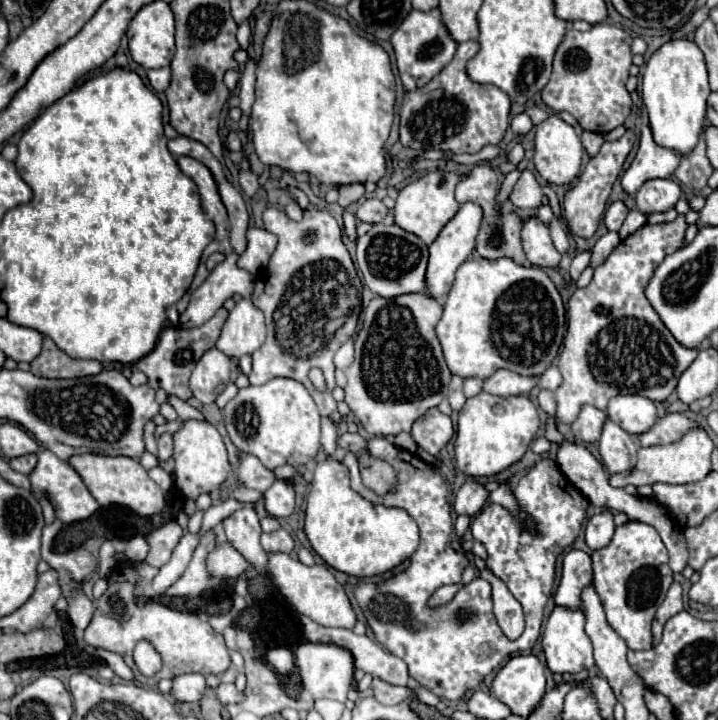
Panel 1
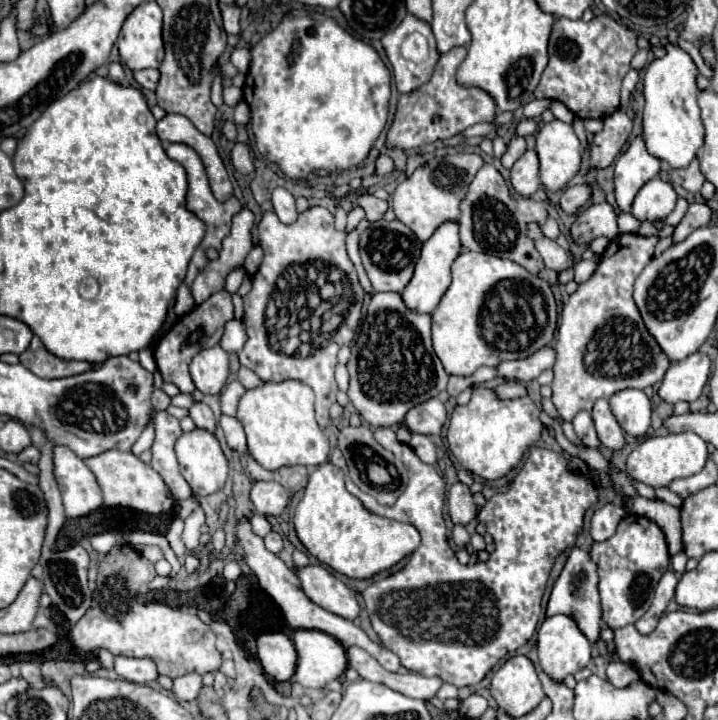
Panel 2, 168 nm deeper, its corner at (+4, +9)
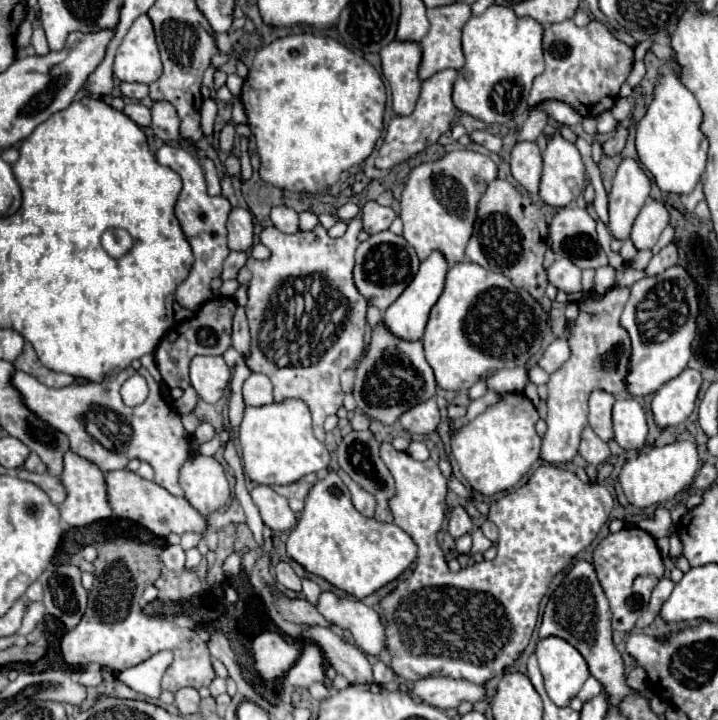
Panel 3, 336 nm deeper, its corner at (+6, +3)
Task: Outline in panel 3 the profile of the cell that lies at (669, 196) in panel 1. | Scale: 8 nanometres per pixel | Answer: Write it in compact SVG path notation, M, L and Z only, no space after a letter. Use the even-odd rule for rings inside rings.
M650 198L632 226L630 240L634 242L636 250L650 250L666 226L668 226L668 210L664 208L662 202Z

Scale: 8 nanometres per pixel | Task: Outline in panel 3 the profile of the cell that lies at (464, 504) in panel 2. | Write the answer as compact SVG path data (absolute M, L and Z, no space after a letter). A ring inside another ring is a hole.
M460 506L454 508L452 514L450 514L450 520L448 520L448 532L450 532L450 536L456 540L456 538L468 534L470 530L472 530L472 520L466 514L466 510L460 508Z

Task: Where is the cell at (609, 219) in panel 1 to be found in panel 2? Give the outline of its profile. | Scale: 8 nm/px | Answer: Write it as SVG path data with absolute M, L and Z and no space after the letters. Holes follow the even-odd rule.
M608 202L592 204L588 210L580 212L572 224L572 238L576 244L590 244L590 240L598 236L606 236L610 240L618 236L616 210Z

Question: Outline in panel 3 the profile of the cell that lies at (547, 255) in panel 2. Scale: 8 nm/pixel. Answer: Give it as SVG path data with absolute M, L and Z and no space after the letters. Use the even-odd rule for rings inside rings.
M560 258L550 266L548 280L550 284L554 284L558 290L564 290L566 294L582 292L580 268L576 268L568 258Z

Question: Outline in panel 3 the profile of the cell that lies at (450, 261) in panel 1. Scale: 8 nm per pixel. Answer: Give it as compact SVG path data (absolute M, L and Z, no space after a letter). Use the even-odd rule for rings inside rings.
M432 252L422 264L418 274L414 276L414 280L410 282L410 286L398 296L396 302L390 304L388 310L384 310L384 324L388 328L388 332L392 332L394 336L400 336L402 340L420 340L428 322L428 314L432 310L432 306L436 304L438 296L444 290L444 278L448 272L448 262L440 252Z

